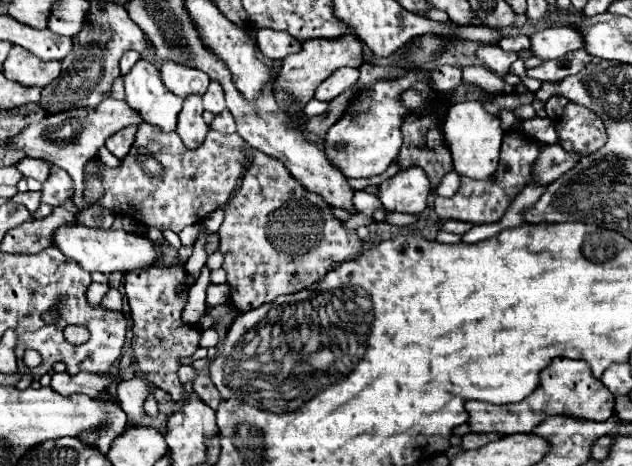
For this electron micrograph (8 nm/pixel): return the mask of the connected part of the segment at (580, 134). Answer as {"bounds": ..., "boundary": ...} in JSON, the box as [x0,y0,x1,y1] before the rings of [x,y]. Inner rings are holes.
{"bounds":[556,101,606,155],"boundary":[[[572,101],[564,107],[562,117],[556,121],[556,129],[560,135],[560,145],[566,151],[588,155],[606,143],[606,129],[602,119]]]}

